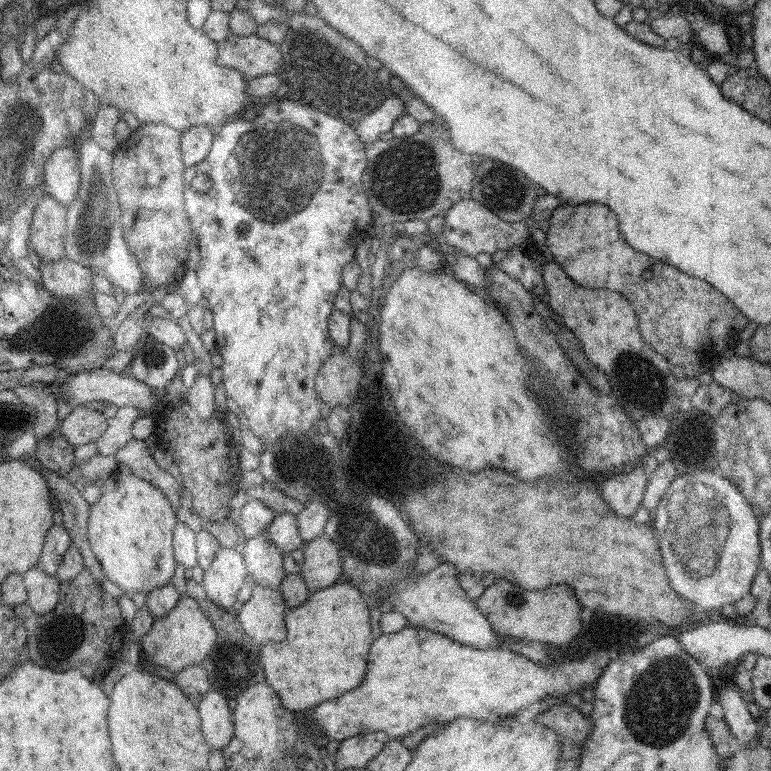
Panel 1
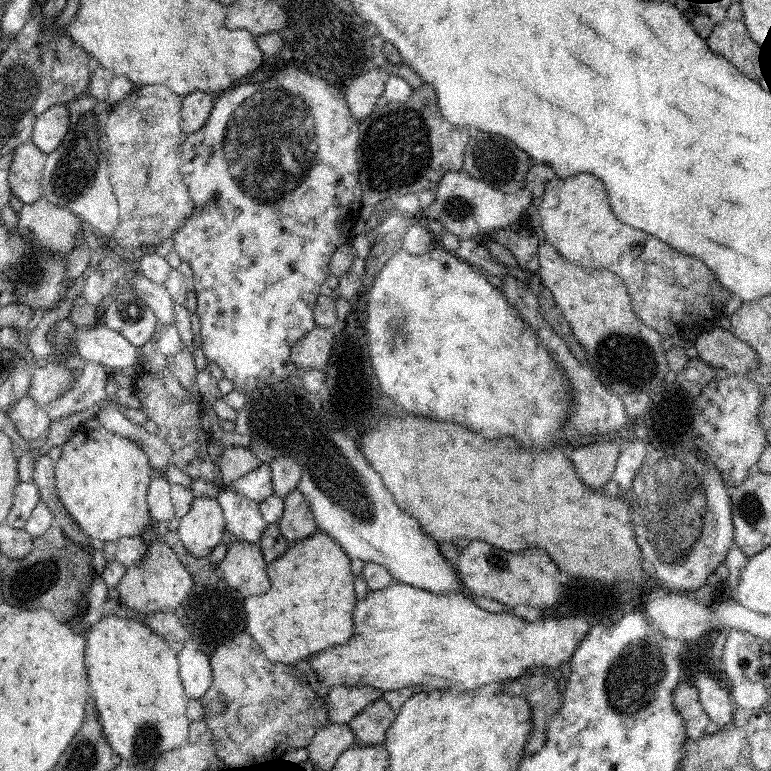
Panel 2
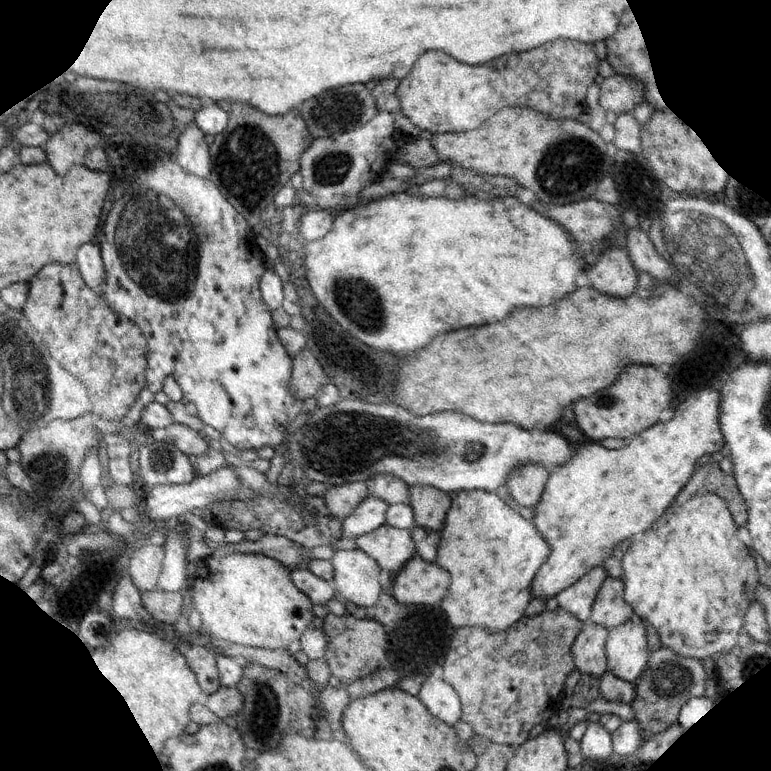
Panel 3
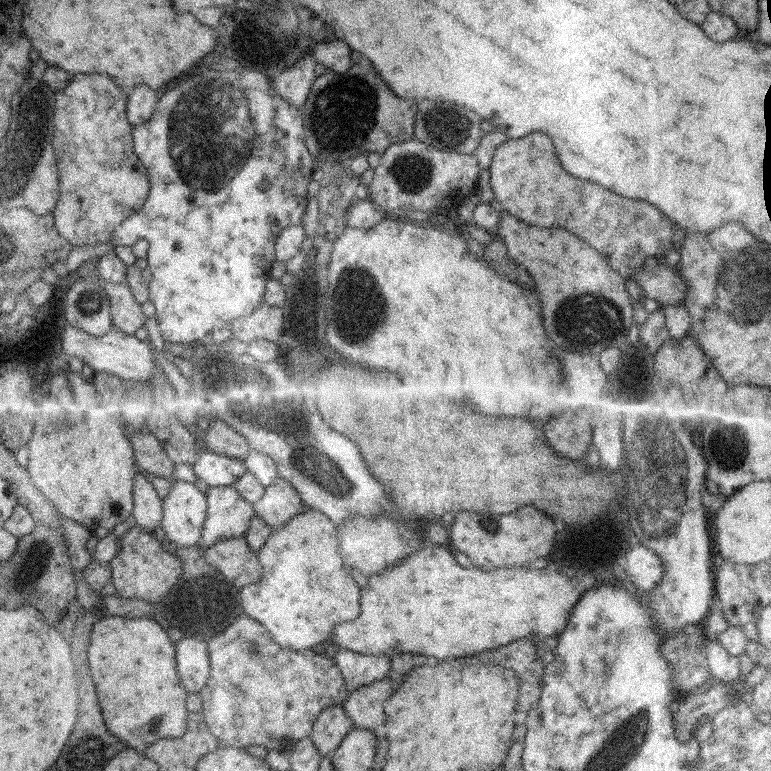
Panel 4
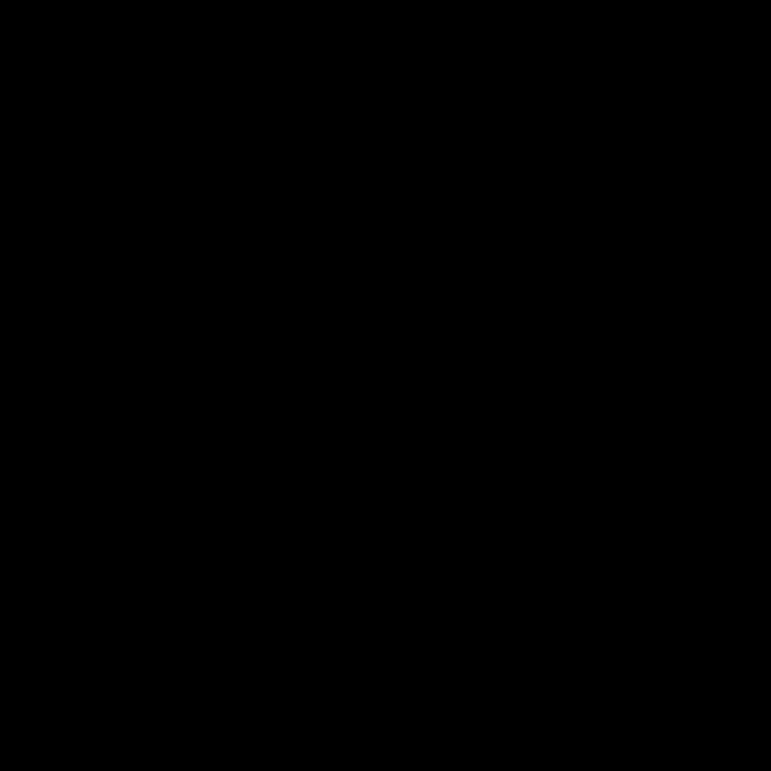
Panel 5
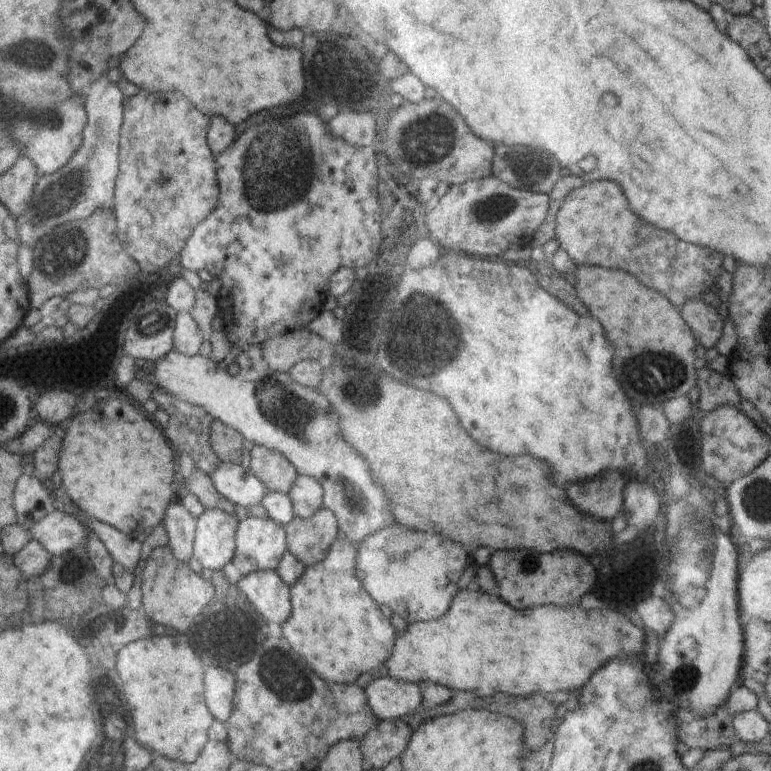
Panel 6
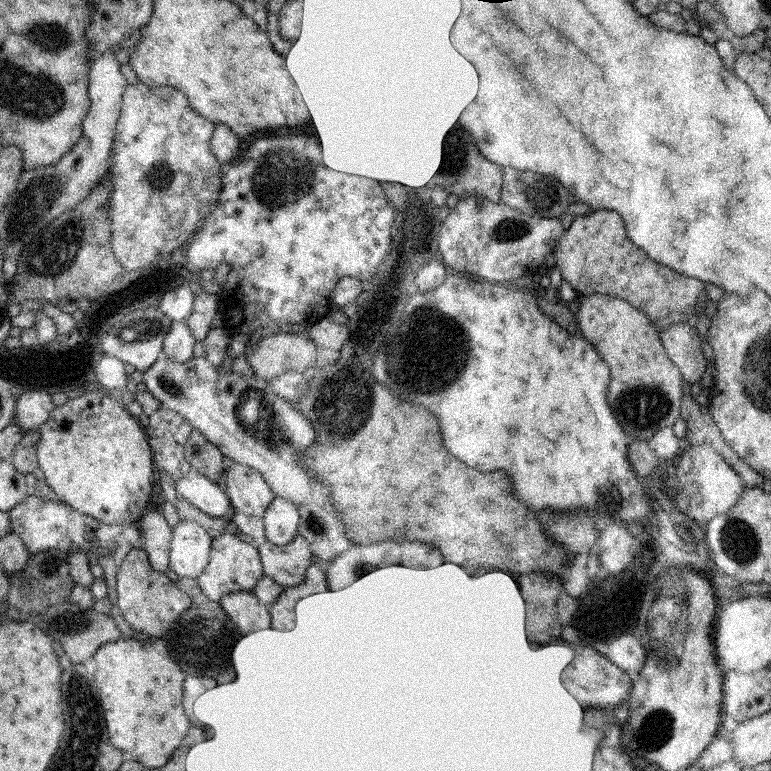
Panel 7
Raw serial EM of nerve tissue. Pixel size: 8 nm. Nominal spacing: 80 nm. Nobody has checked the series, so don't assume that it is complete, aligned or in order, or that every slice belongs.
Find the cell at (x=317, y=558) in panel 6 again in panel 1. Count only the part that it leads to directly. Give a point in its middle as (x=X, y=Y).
(x=322, y=568)

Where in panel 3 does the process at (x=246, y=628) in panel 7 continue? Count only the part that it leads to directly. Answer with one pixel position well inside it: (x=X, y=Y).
(x=418, y=581)

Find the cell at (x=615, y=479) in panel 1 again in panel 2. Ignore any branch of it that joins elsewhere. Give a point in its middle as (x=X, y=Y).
(x=597, y=460)

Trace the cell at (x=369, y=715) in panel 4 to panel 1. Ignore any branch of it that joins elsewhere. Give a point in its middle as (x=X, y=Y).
(x=392, y=765)

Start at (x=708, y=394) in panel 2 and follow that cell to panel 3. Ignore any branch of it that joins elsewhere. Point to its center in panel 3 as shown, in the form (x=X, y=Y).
(x=688, y=159)

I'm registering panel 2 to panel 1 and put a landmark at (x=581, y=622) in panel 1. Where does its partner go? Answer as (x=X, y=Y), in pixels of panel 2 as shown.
(x=559, y=588)

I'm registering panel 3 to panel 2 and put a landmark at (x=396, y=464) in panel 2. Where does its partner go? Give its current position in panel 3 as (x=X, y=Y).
(x=461, y=392)

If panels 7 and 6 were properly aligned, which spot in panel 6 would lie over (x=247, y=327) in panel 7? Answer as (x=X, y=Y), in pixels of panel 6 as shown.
(x=248, y=324)

